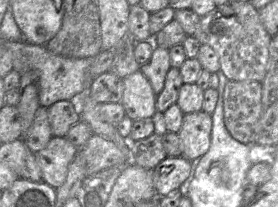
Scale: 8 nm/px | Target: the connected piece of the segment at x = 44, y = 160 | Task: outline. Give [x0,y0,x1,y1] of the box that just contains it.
[35,136,79,189]

